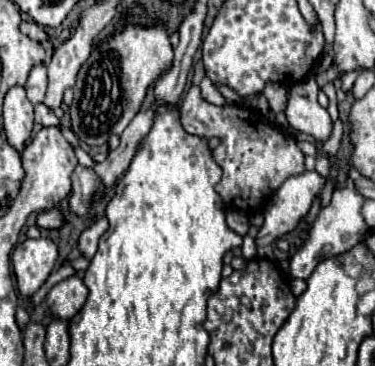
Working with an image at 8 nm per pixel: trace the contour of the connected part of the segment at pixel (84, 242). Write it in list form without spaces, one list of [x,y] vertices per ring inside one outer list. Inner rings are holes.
[[[100,217],[86,231],[82,231],[82,235],[78,239],[78,247],[80,247],[80,251],[82,251],[84,257],[88,257],[88,259],[94,257],[94,253],[98,251],[98,241],[108,231],[108,227],[110,227],[108,225],[108,219],[106,217]]]

